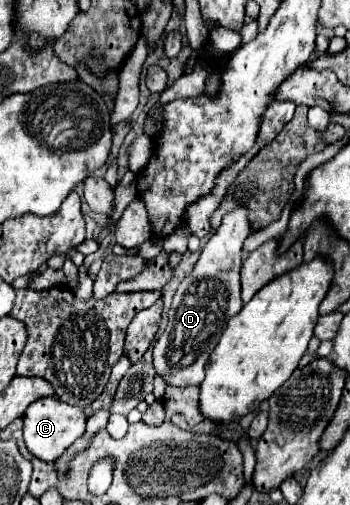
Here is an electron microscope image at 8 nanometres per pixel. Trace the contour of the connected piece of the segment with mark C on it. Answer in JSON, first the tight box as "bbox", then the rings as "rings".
{"bbox":[24,398,86,462],"rings":[[[40,398],[28,406],[24,414],[24,442],[26,448],[44,462],[54,462],[64,454],[64,450],[74,444],[76,438],[84,434],[86,418],[84,412],[78,406],[68,406],[62,402],[56,402],[56,398]]]}

